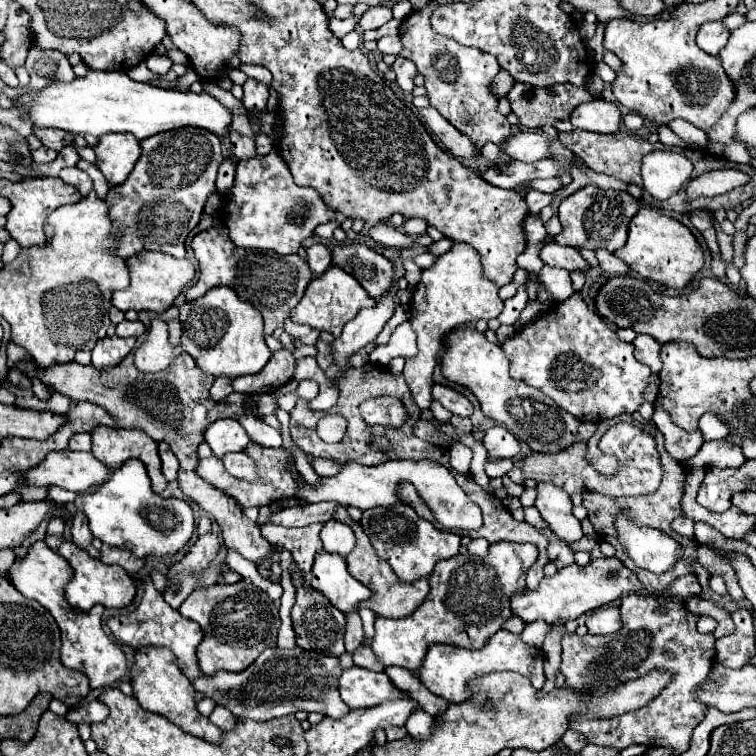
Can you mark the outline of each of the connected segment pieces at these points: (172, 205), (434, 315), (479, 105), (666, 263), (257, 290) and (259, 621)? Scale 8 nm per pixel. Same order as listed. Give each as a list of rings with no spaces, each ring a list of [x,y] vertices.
[[[178,128],[178,132],[162,132],[142,140],[140,148],[142,154],[128,180],[104,198],[114,224],[112,234],[120,234],[116,254],[128,258],[142,250],[156,250],[184,258],[186,236],[200,222],[206,198],[216,192],[216,172],[224,160],[222,142],[202,128]]]
[[[454,242],[452,248],[434,260],[434,264],[422,270],[422,278],[414,288],[412,302],[410,302],[410,324],[418,338],[418,354],[414,358],[406,359],[403,376],[412,392],[414,402],[428,410],[432,404],[432,370],[438,364],[438,354],[442,350],[442,336],[464,324],[476,322],[480,318],[490,320],[502,312],[504,304],[498,298],[498,286],[492,280],[482,276],[482,264],[478,260],[478,252],[474,252],[468,244]]]
[[[428,6],[422,10],[414,10],[406,16],[400,24],[400,38],[402,38],[402,52],[400,56],[412,60],[416,70],[426,80],[426,90],[430,104],[462,134],[470,136],[478,148],[486,142],[504,142],[512,134],[512,126],[508,124],[506,116],[502,116],[496,106],[496,98],[490,94],[490,82],[498,74],[500,66],[494,56],[462,46],[446,36],[438,36],[428,32]]]
[[[642,206],[640,212],[632,218],[628,228],[628,240],[624,248],[616,252],[616,256],[622,258],[634,274],[678,290],[682,290],[704,264],[704,252],[694,234],[678,220],[650,206]]]
[[[216,226],[196,234],[192,238],[192,250],[200,264],[200,278],[194,286],[186,290],[186,300],[196,300],[214,286],[230,286],[238,292],[238,296],[244,302],[250,302],[262,312],[266,334],[272,334],[276,328],[284,326],[290,308],[294,308],[300,302],[300,296],[304,294],[308,282],[312,280],[312,270],[308,268],[306,260],[302,260],[298,254],[280,258],[276,254],[270,256],[268,252],[260,250],[238,248],[230,240],[226,226]]]
[[[240,580],[238,584],[214,584],[208,588],[198,588],[180,606],[180,614],[196,620],[204,632],[204,640],[196,650],[204,674],[214,674],[218,670],[246,670],[258,658],[258,654],[268,648],[266,642],[272,638],[272,622],[276,646],[276,634],[280,628],[278,610],[270,596],[252,582]]]

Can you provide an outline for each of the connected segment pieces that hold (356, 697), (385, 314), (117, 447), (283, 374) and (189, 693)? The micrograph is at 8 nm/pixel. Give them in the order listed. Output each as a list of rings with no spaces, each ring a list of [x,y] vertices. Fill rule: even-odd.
[[[352,666],[342,672],[338,680],[340,696],[350,708],[372,708],[386,700],[398,700],[408,696],[398,690],[384,672],[372,672],[360,666]]]
[[[396,254],[396,258],[394,258],[392,264],[394,264],[394,288],[390,288],[390,292],[386,292],[386,296],[380,296],[376,300],[374,308],[362,308],[362,312],[358,312],[358,316],[354,316],[344,326],[342,336],[332,342],[334,362],[340,364],[342,368],[346,368],[348,356],[354,354],[354,352],[358,352],[366,344],[370,344],[382,332],[382,326],[394,314],[394,308],[396,308],[394,296],[398,292],[398,282],[404,276],[402,256]]]
[[[98,426],[92,432],[92,454],[102,464],[106,464],[110,472],[120,468],[120,464],[124,464],[128,458],[138,458],[148,470],[154,492],[160,494],[168,484],[160,472],[158,446],[142,430],[116,430],[108,426]]]
[[[278,350],[272,354],[270,362],[264,366],[262,372],[252,376],[238,376],[232,384],[234,390],[252,396],[252,394],[266,394],[282,388],[294,376],[294,356],[288,350]]]
[[[138,648],[136,650],[136,662],[130,670],[130,684],[134,690],[134,698],[140,702],[140,706],[148,712],[154,714],[162,714],[166,716],[172,724],[176,724],[178,728],[182,728],[184,732],[198,736],[202,740],[214,742],[218,744],[222,738],[222,730],[218,726],[214,726],[208,718],[200,716],[196,706],[194,706],[194,686],[192,682],[180,672],[174,654],[168,648]]]

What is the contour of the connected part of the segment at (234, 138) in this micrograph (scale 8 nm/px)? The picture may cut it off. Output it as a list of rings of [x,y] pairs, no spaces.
[[[230,132],[230,142],[232,142],[230,150],[238,160],[248,160],[256,156],[256,144],[252,138],[246,138],[238,132]]]

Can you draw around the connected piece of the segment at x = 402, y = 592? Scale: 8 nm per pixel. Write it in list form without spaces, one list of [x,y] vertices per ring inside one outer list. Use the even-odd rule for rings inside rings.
[[[338,506],[338,512],[336,512],[336,520],[344,522],[344,524],[350,524],[350,528],[354,530],[354,536],[356,536],[356,546],[354,546],[354,552],[350,552],[350,556],[346,556],[346,562],[348,562],[348,572],[358,580],[362,582],[364,586],[370,586],[372,590],[372,596],[370,600],[364,600],[358,608],[370,608],[376,616],[384,616],[384,618],[406,618],[410,616],[428,596],[430,592],[430,586],[428,586],[428,580],[426,578],[420,578],[412,584],[406,584],[402,582],[390,568],[390,564],[382,558],[378,558],[378,554],[374,552],[368,536],[364,534],[362,526],[352,522],[346,514],[346,506]]]

